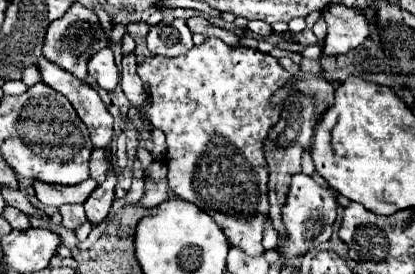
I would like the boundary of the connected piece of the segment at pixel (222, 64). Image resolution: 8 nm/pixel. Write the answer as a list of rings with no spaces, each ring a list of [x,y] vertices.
[[[207,38],[203,44],[193,46],[187,54],[177,58],[151,56],[137,66],[137,74],[147,86],[147,102],[143,118],[149,126],[159,128],[167,136],[167,180],[169,188],[183,200],[193,202],[215,218],[235,248],[247,256],[261,256],[263,224],[269,210],[267,200],[267,164],[263,158],[263,142],[267,132],[277,124],[281,106],[271,106],[271,94],[291,82],[291,74],[285,72],[277,58],[263,54],[255,48],[227,46],[219,38]]]

